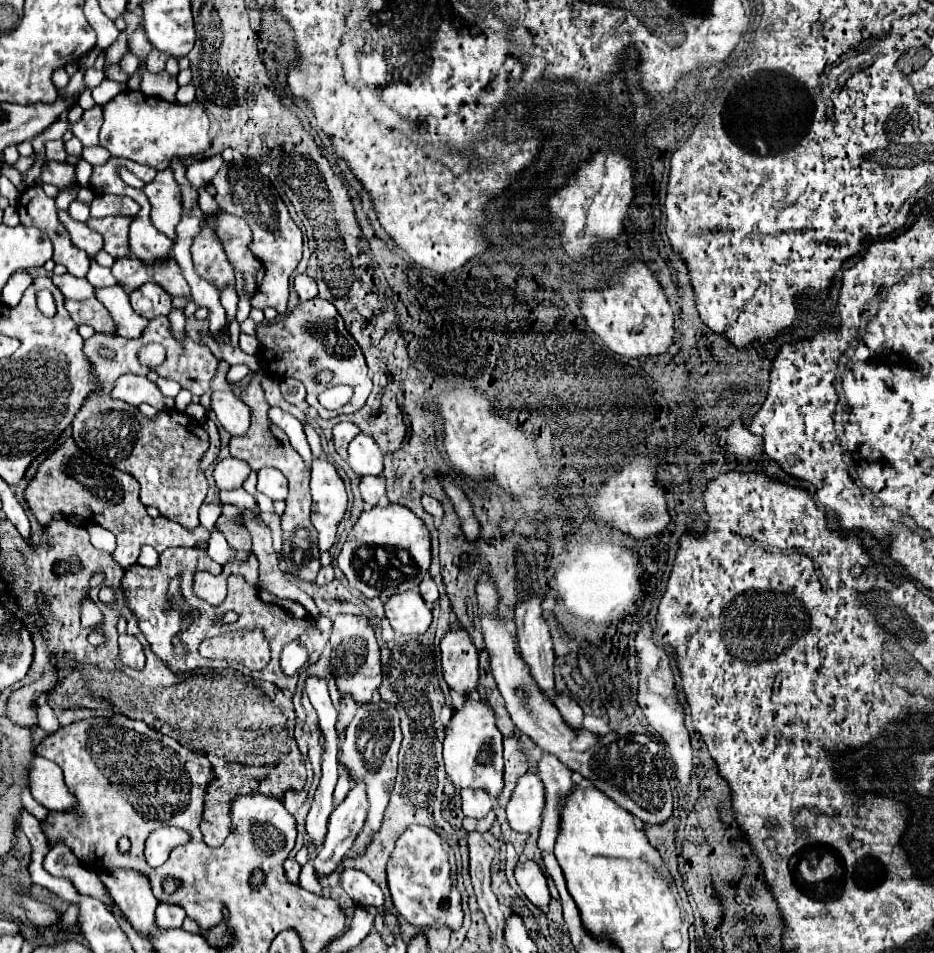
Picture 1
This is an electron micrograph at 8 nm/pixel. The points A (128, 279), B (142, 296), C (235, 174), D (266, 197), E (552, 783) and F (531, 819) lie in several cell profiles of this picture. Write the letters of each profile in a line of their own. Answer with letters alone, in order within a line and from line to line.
A
B
C D
E
F

